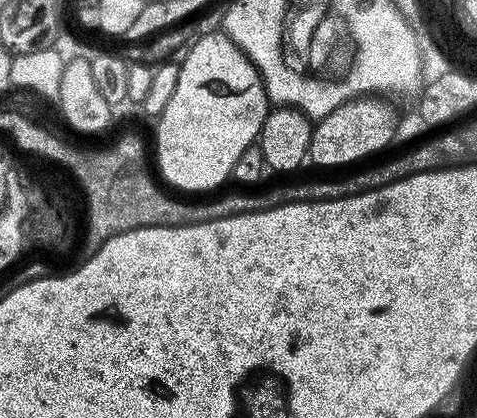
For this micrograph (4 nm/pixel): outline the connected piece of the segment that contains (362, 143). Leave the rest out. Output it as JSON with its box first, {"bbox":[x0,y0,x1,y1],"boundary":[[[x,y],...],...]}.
{"bbox":[308,95,397,171],"boundary":[[[370,95],[335,107],[335,111],[331,111],[314,124],[308,160],[322,165],[325,171],[333,171],[336,170],[333,169],[336,165],[356,166],[361,163],[356,161],[387,148],[393,141],[393,132],[397,129],[397,117],[388,104],[392,105],[380,96]]]}

